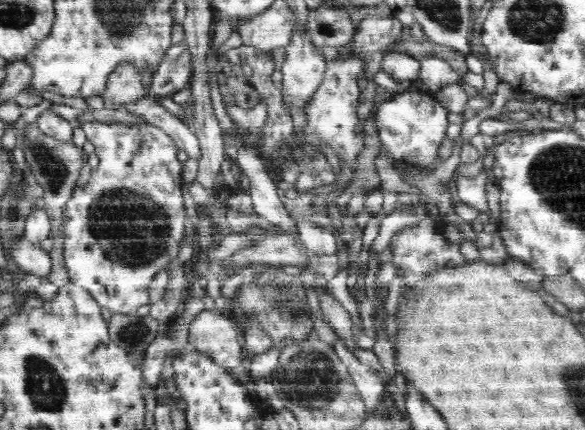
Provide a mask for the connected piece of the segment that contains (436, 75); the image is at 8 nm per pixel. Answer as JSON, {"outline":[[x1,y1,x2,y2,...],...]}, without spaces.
{"outline":[[423,57,420,59,420,72,418,79,429,90,440,90,459,81,458,71,455,71,444,59,440,57]]}

